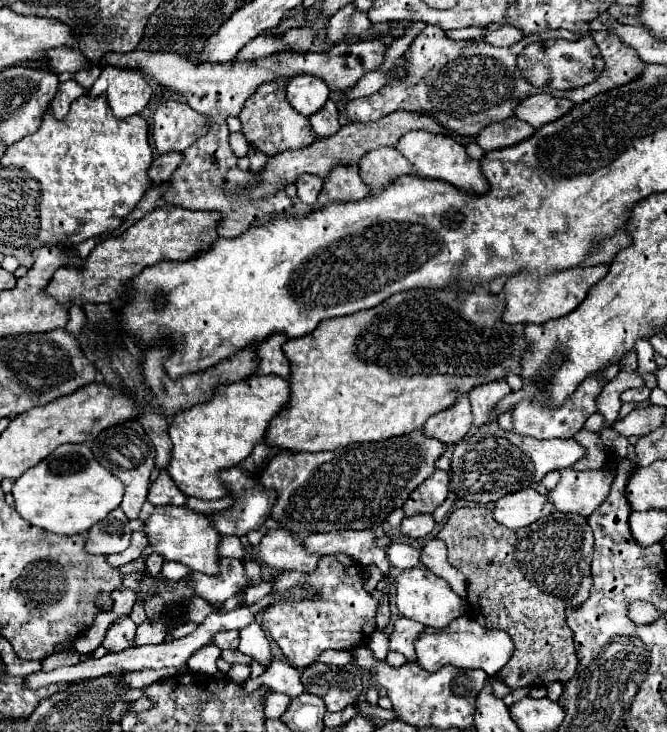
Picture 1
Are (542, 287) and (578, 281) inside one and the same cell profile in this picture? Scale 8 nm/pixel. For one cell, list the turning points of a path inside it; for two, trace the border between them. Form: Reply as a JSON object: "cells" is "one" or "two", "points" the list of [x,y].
{"cells":"one","points":[[560,281]]}

